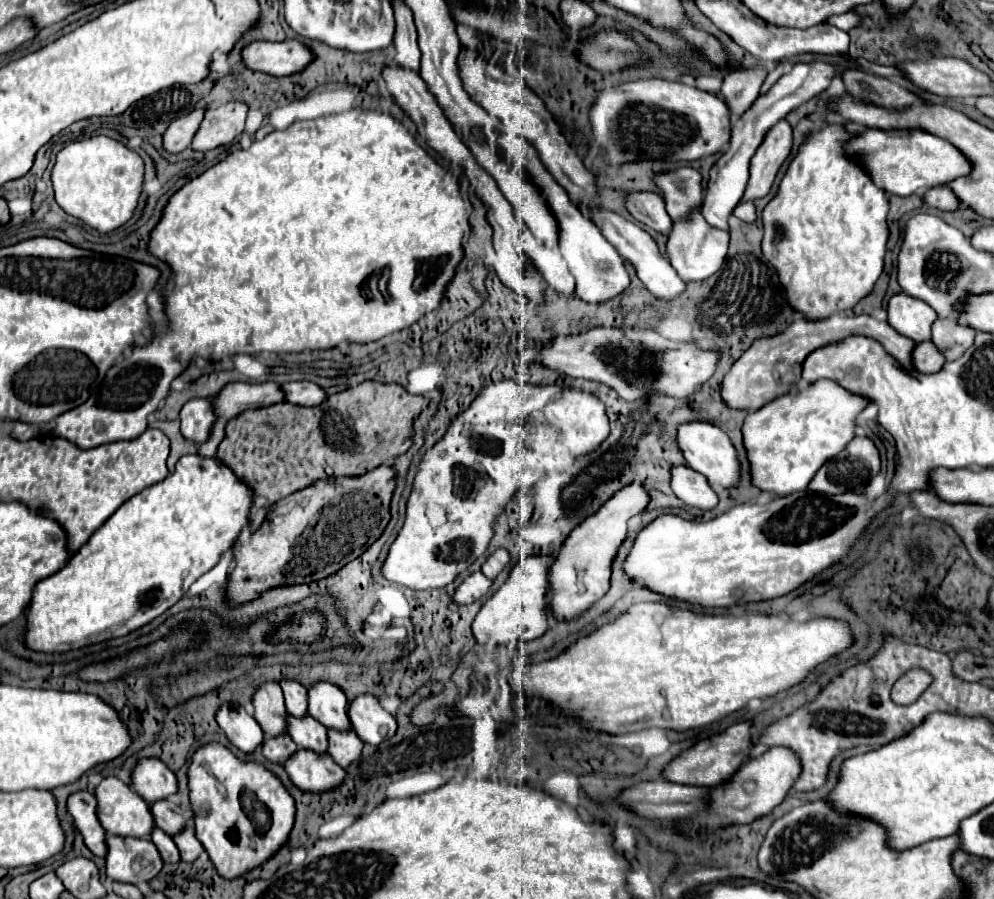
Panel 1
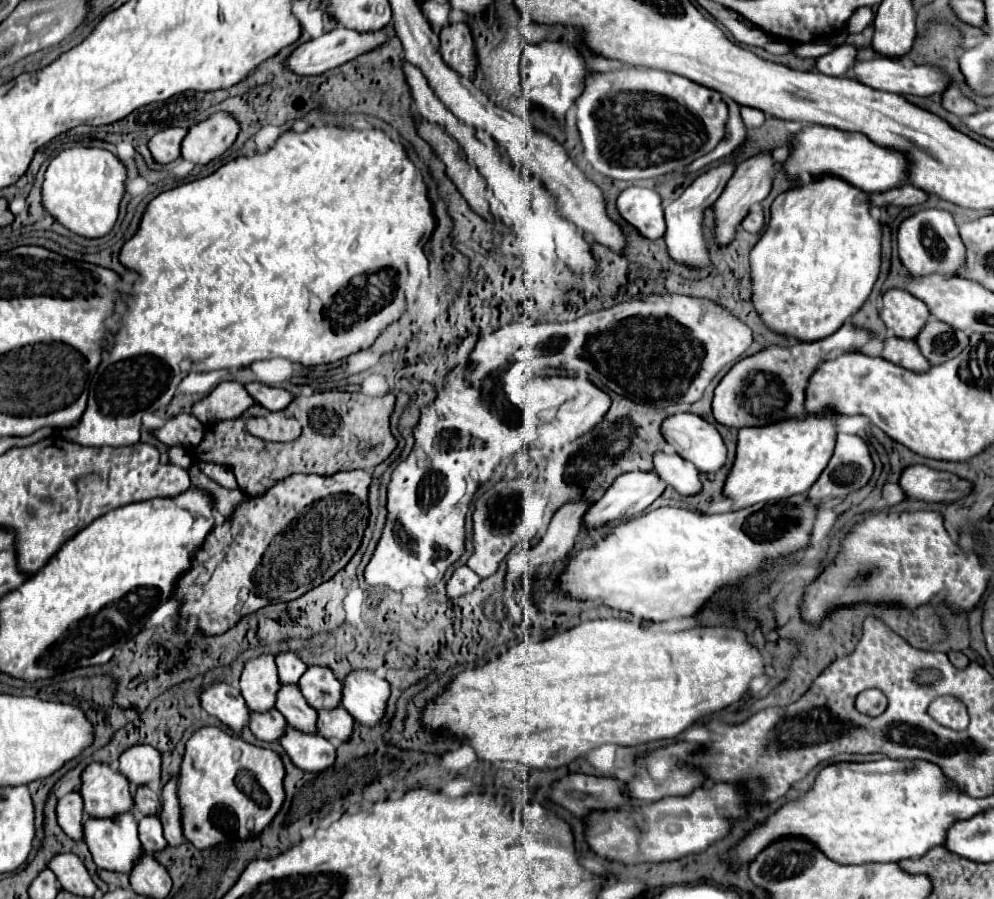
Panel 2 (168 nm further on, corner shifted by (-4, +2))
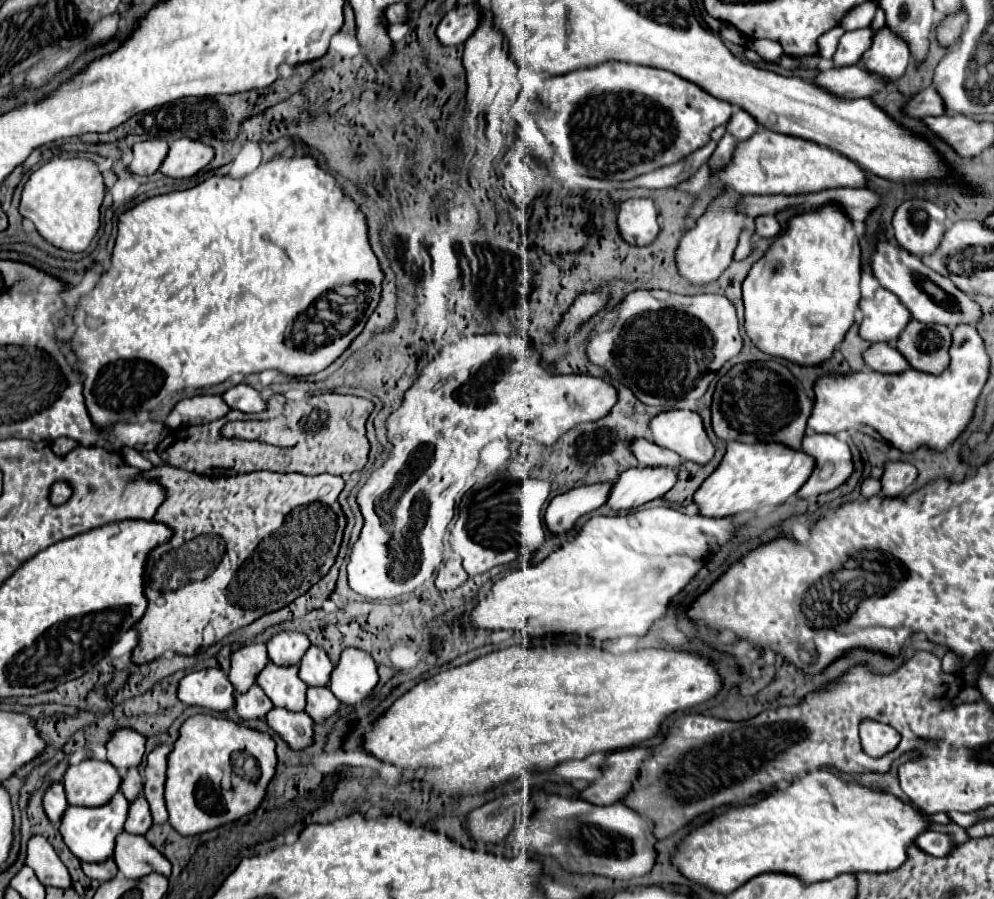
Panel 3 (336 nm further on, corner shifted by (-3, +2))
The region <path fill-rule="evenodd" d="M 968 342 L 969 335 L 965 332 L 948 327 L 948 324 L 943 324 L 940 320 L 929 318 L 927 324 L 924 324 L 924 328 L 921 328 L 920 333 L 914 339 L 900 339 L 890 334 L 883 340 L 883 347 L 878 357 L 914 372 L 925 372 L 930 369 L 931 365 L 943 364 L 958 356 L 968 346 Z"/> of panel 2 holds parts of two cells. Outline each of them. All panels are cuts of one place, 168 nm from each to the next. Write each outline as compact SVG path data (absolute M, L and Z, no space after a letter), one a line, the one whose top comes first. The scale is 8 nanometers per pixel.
M929 318L914 338L914 342L924 359L936 366L952 360L964 351L968 346L969 335L948 327L948 324L943 324L940 320Z
M892 334L883 340L878 357L914 372L925 372L931 366L921 355L914 339L900 339Z

